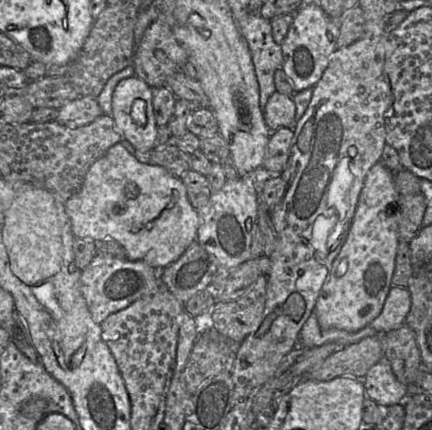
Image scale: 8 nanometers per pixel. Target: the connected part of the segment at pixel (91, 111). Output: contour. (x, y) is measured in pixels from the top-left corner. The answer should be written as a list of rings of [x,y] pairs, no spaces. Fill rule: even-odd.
[[[80,96],[59,108],[55,121],[65,127],[74,129],[90,124],[102,114],[103,112],[95,98]]]

